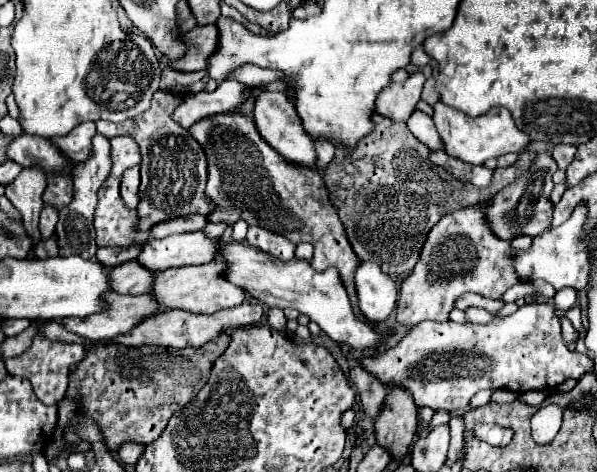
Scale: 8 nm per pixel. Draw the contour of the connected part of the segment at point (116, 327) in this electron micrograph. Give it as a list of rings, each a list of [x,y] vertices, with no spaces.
[[[105,293],[103,301],[107,303],[103,311],[89,315],[87,319],[65,317],[61,325],[79,337],[85,337],[89,341],[99,341],[127,333],[131,331],[131,327],[135,327],[135,323],[147,319],[147,315],[163,311],[161,307],[155,307],[155,303],[151,303],[151,295],[147,293],[143,295]]]

